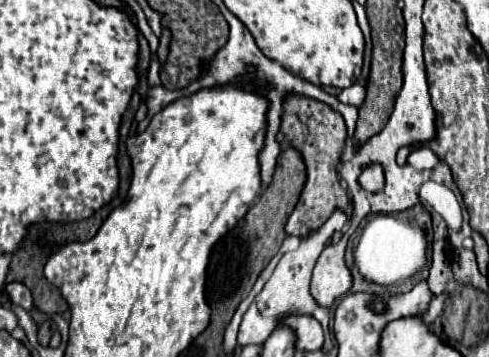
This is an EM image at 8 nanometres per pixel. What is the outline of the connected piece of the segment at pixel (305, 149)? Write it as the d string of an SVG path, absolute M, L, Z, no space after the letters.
M292 95L284 103L284 127L280 127L280 141L296 147L306 161L308 181L296 209L286 223L288 235L306 237L326 223L336 209L346 211L350 205L350 195L346 189L342 189L336 175L336 163L340 161L346 147L346 125L342 115L328 105L302 95Z

